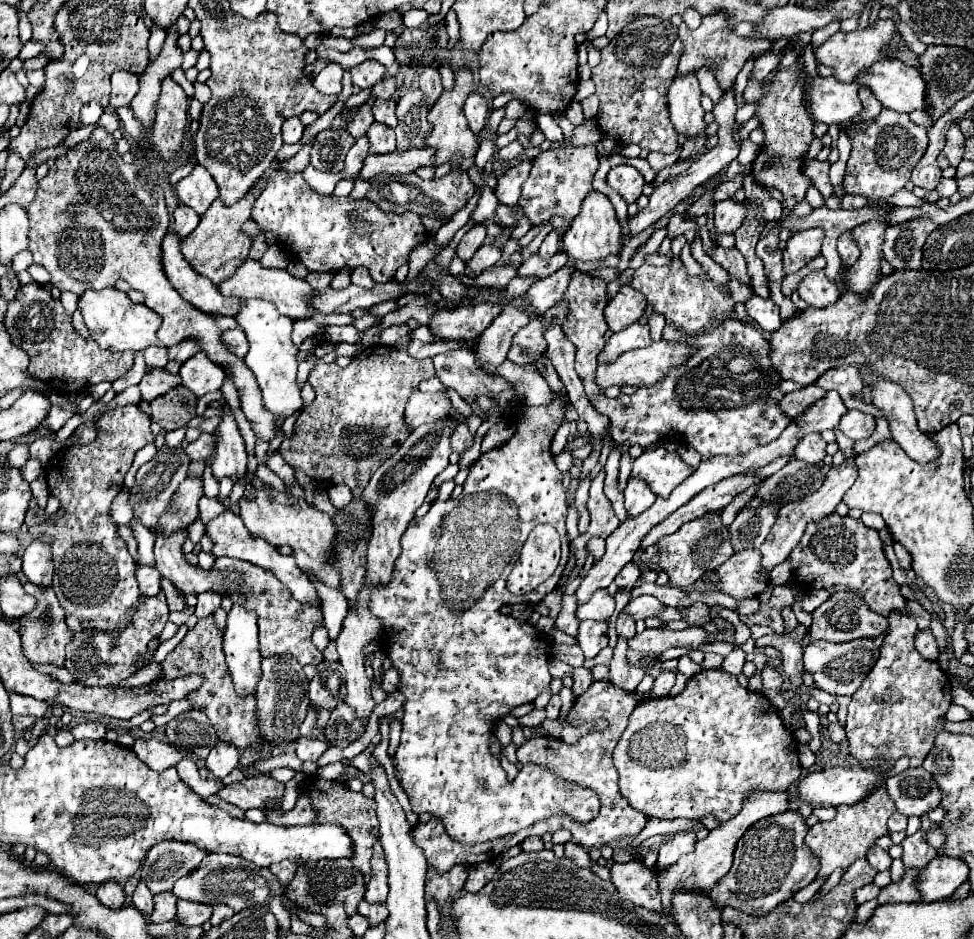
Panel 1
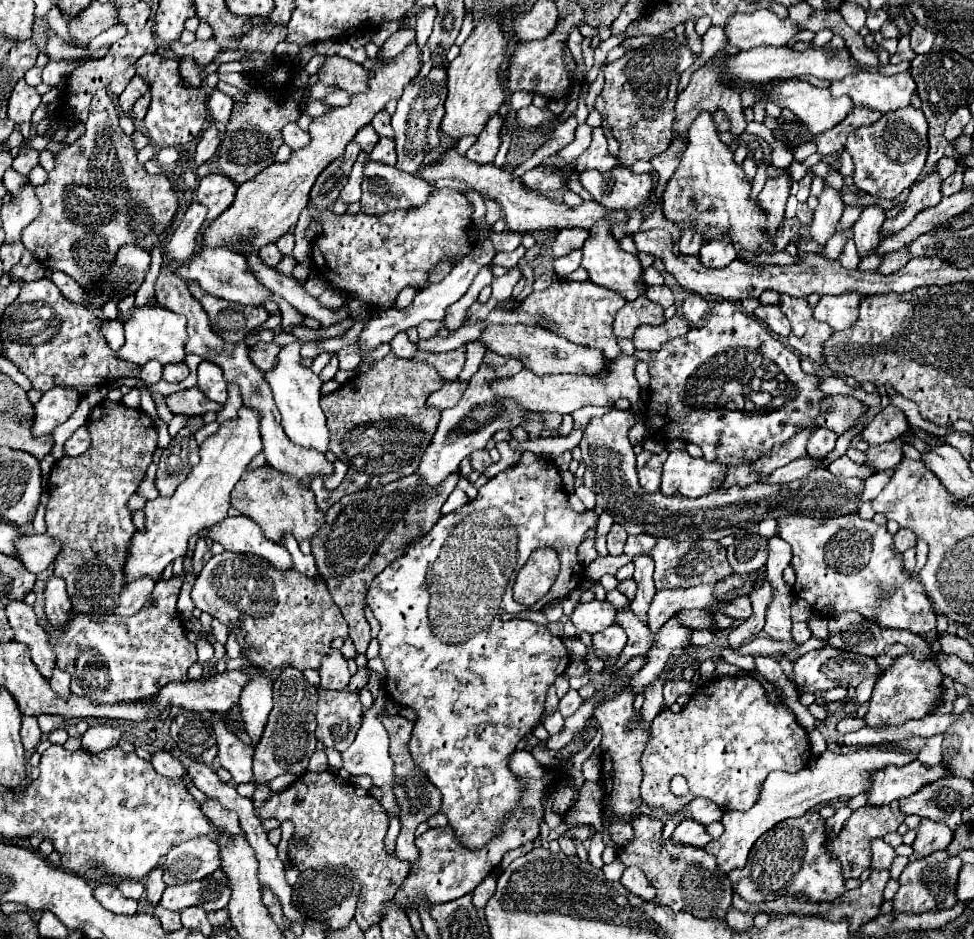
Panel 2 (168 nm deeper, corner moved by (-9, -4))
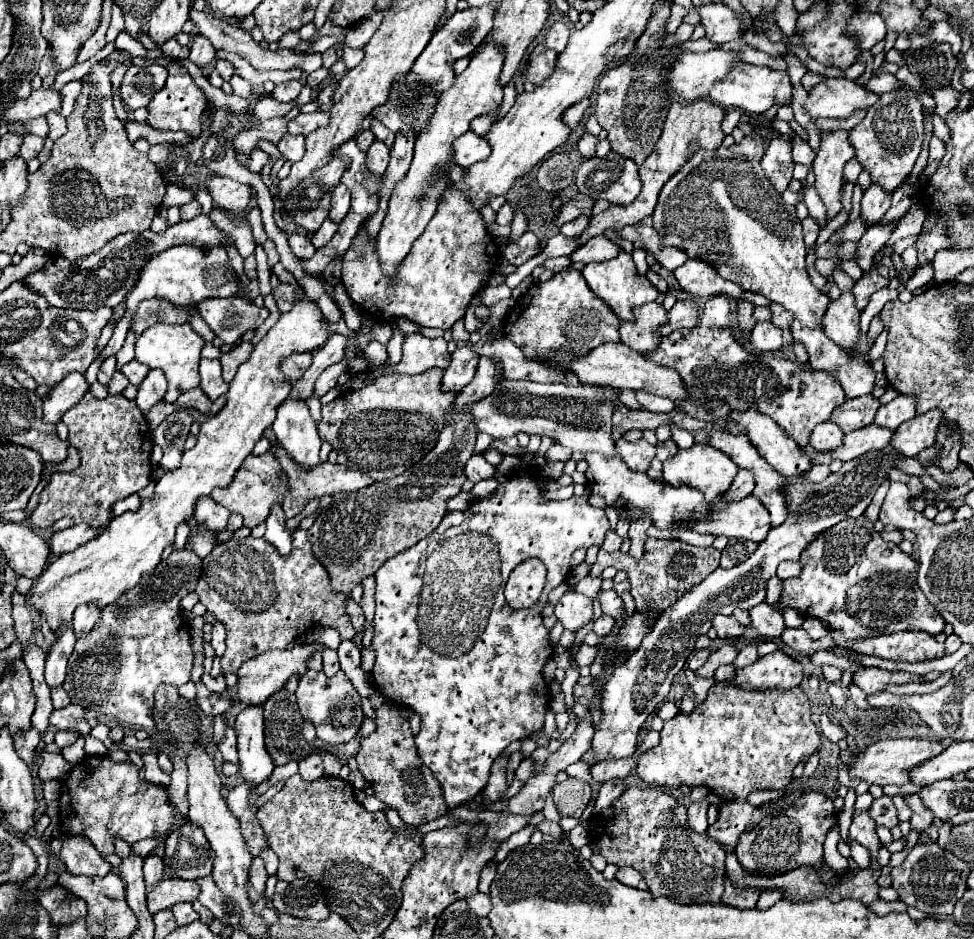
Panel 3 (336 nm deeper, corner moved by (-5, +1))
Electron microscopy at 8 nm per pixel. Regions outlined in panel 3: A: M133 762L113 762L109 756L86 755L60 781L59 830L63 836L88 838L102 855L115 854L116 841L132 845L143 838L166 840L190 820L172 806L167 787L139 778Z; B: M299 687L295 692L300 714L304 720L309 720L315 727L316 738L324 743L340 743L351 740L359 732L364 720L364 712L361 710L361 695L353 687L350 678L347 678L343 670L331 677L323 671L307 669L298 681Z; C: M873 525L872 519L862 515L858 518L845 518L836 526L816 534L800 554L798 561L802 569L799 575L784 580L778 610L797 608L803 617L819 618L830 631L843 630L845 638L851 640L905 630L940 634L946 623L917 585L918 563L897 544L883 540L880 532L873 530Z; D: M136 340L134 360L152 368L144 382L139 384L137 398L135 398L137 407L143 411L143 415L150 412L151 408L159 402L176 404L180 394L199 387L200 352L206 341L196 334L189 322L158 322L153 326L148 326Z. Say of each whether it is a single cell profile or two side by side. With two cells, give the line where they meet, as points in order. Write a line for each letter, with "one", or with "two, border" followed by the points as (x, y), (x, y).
A: one
B: one
C: one
D: two, border (152, 369), (158, 367), (165, 374), (167, 380), (167, 389), (162, 400)

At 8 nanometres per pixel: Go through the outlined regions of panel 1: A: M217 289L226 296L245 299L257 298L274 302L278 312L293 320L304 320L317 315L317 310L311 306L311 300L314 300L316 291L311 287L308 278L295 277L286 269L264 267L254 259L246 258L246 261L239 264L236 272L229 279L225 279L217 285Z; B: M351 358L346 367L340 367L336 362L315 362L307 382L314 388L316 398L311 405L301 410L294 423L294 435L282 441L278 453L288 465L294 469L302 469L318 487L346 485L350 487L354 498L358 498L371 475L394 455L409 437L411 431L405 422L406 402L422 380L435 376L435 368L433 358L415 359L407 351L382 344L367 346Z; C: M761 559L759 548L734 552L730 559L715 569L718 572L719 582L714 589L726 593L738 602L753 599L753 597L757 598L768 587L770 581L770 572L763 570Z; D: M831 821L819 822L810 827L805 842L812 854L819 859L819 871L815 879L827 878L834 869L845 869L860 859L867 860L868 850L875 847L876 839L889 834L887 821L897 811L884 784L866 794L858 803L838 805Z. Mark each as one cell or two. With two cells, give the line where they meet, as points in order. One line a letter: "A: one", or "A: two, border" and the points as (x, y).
A: one
B: one
C: one
D: one

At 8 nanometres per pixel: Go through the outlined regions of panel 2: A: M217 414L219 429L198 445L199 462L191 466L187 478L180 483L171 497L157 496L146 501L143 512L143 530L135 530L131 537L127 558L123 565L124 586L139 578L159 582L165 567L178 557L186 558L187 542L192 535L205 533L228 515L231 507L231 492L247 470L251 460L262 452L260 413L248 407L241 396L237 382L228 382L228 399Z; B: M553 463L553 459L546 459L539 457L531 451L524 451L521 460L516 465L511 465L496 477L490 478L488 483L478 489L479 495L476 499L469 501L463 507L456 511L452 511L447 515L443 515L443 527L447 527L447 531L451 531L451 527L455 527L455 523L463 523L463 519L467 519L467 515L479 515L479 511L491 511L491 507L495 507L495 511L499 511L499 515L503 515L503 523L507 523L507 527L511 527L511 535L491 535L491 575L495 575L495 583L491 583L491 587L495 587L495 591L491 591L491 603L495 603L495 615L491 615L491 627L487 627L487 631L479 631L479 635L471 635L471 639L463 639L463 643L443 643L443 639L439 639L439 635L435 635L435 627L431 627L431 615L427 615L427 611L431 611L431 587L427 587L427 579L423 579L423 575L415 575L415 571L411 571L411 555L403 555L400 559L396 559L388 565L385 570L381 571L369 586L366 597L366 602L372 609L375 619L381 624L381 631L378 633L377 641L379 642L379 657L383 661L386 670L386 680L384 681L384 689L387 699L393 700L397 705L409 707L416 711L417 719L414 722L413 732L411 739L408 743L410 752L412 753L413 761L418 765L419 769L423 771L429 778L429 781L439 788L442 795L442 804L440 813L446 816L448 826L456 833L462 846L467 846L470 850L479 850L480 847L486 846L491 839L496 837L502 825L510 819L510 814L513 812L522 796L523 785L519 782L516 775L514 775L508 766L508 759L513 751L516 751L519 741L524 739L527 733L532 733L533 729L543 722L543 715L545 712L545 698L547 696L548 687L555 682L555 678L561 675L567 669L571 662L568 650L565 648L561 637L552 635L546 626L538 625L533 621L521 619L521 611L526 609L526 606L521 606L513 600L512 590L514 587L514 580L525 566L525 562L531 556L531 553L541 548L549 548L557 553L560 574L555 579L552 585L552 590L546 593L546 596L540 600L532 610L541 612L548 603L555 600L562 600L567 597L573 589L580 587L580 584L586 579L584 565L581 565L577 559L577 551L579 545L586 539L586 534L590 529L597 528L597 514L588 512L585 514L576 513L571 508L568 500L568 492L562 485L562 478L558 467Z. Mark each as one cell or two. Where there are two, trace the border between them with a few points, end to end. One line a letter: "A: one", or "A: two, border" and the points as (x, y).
A: two, border (243, 402), (234, 419), (220, 424)
B: one

